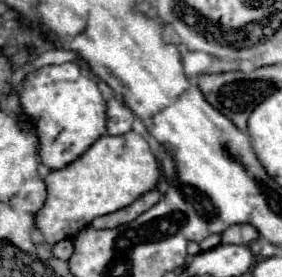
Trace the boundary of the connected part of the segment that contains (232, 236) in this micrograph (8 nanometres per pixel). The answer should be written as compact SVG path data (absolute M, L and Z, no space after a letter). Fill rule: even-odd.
M232 225L220 235L220 243L234 243L234 245L248 245L250 241L258 239L258 231L252 225Z

